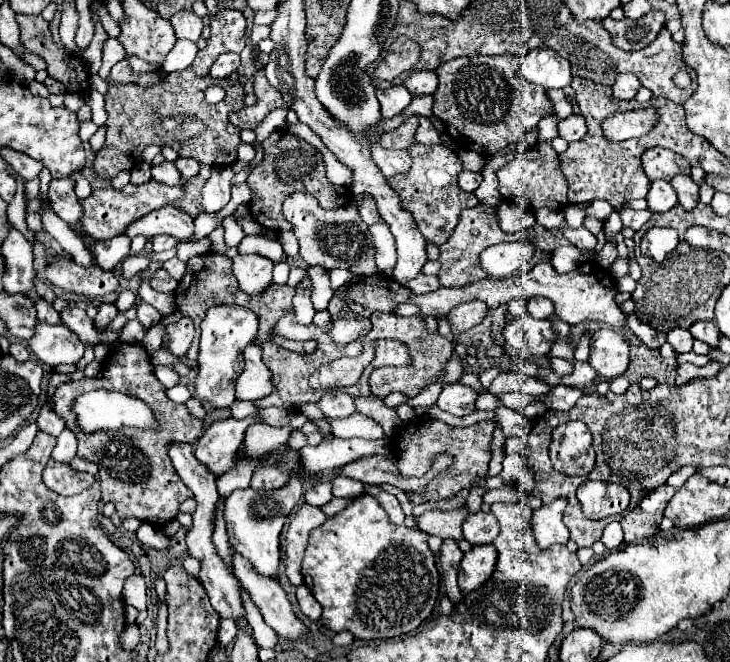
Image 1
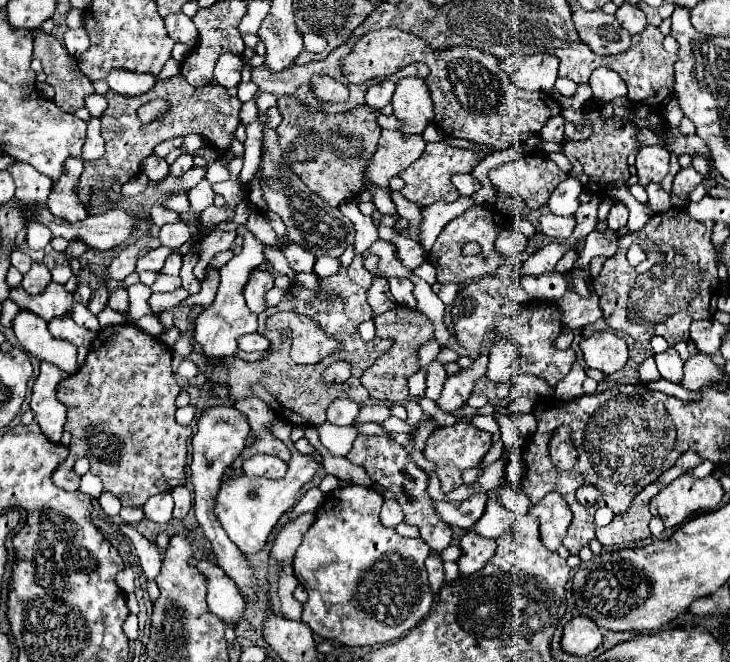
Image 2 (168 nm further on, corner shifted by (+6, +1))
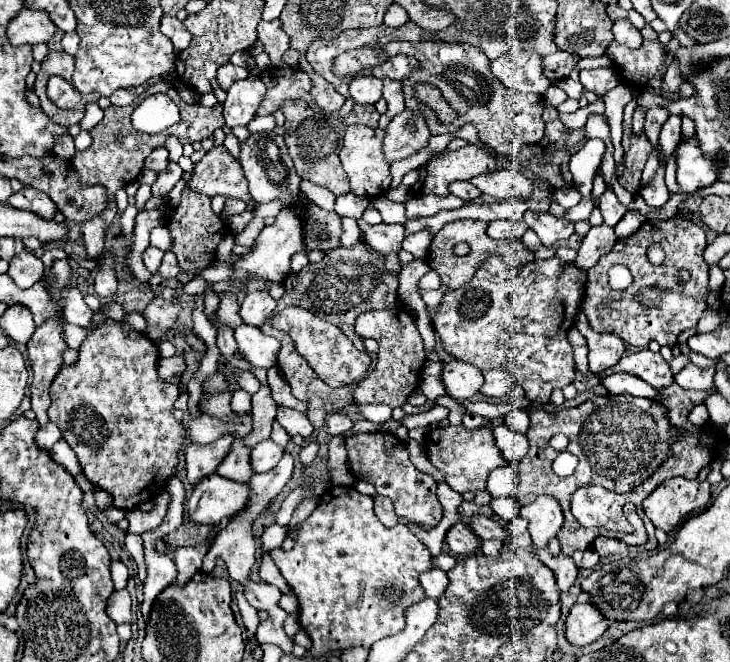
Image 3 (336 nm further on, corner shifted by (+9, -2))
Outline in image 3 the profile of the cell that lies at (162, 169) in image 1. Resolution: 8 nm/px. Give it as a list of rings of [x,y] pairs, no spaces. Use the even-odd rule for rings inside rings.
[[[156,147],[148,157],[146,157],[146,163],[144,167],[152,169],[152,171],[164,171],[164,167],[168,165],[168,151],[164,147]]]

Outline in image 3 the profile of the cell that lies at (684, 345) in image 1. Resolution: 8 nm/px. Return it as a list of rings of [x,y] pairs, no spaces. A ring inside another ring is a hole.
[[[640,349],[640,351],[634,351],[634,353],[622,357],[620,363],[610,367],[608,371],[636,375],[636,377],[644,379],[646,383],[650,383],[656,389],[666,387],[674,379],[674,375],[670,373],[668,363],[662,359],[662,355],[652,353],[650,349]]]

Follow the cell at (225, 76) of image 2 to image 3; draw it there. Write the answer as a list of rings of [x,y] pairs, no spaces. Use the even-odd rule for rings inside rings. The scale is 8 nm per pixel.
[[[226,63],[224,67],[220,67],[220,71],[218,71],[218,75],[216,75],[218,85],[220,85],[220,89],[224,89],[224,91],[228,91],[234,81],[240,81],[240,79],[246,79],[246,77],[248,77],[248,69],[236,67],[236,65],[232,65],[232,63]]]

